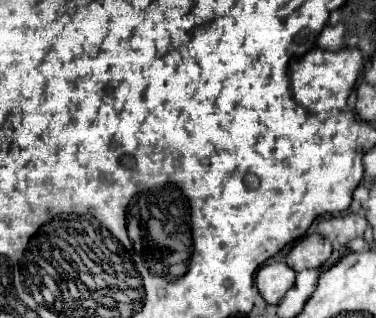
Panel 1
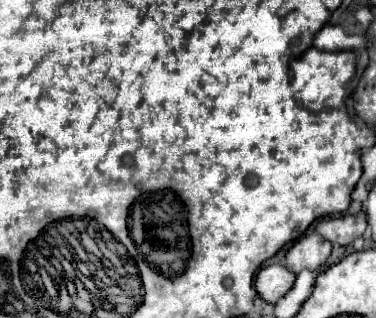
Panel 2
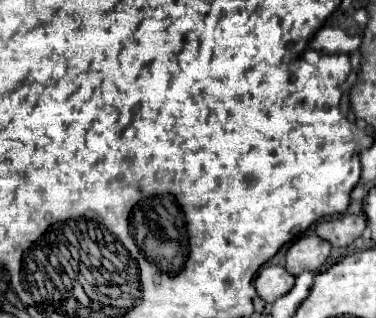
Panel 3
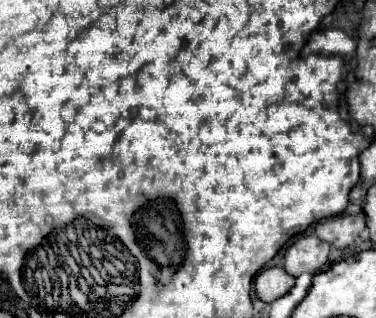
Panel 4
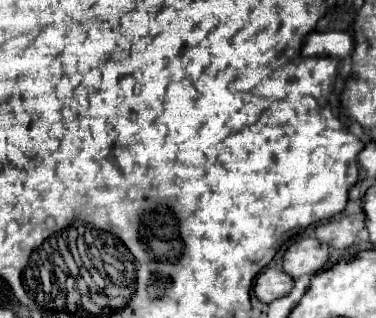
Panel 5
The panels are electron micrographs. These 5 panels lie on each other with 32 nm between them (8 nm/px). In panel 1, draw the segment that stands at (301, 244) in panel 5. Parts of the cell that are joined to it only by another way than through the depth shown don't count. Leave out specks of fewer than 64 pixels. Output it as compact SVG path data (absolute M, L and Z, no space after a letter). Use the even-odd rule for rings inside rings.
M308 234L294 244L294 248L286 256L286 262L290 268L296 268L296 272L302 272L306 268L322 266L330 258L330 254L332 244L328 238L320 234Z

